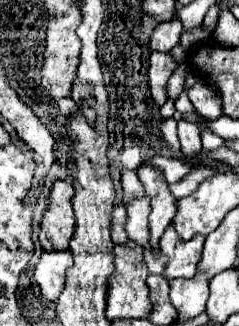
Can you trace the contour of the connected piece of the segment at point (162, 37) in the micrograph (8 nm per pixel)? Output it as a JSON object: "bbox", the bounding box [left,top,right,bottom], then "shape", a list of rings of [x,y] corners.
{"bbox":[150,18,184,52],"shape":[[[178,18],[156,26],[156,30],[154,30],[152,38],[150,38],[150,48],[152,50],[160,50],[160,52],[172,50],[178,44],[178,40],[180,40],[182,30],[184,28],[182,28],[182,22]]]}

